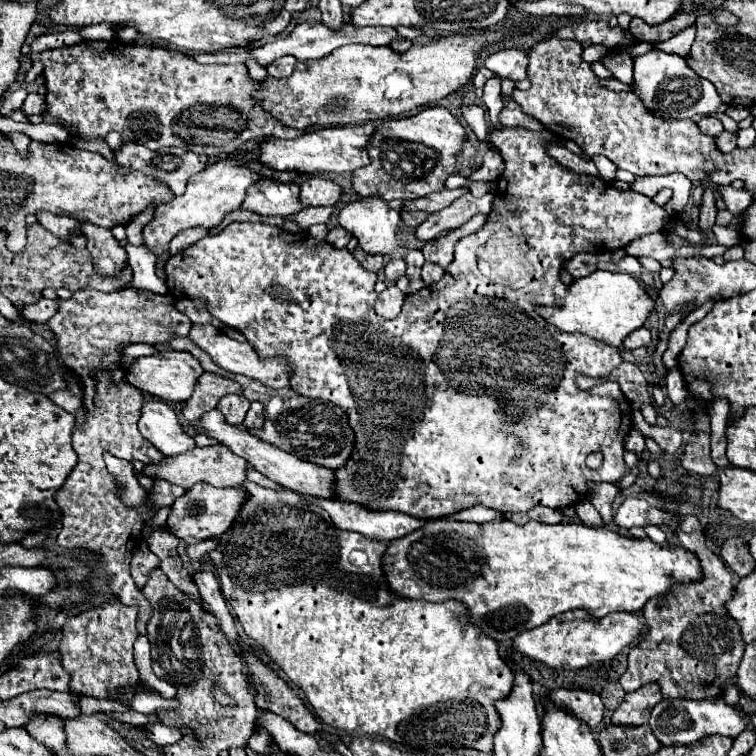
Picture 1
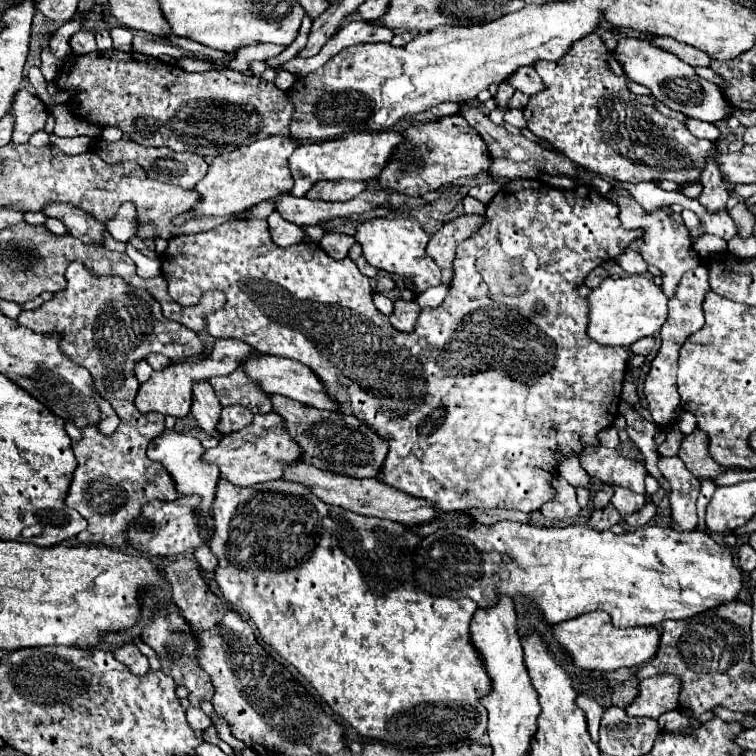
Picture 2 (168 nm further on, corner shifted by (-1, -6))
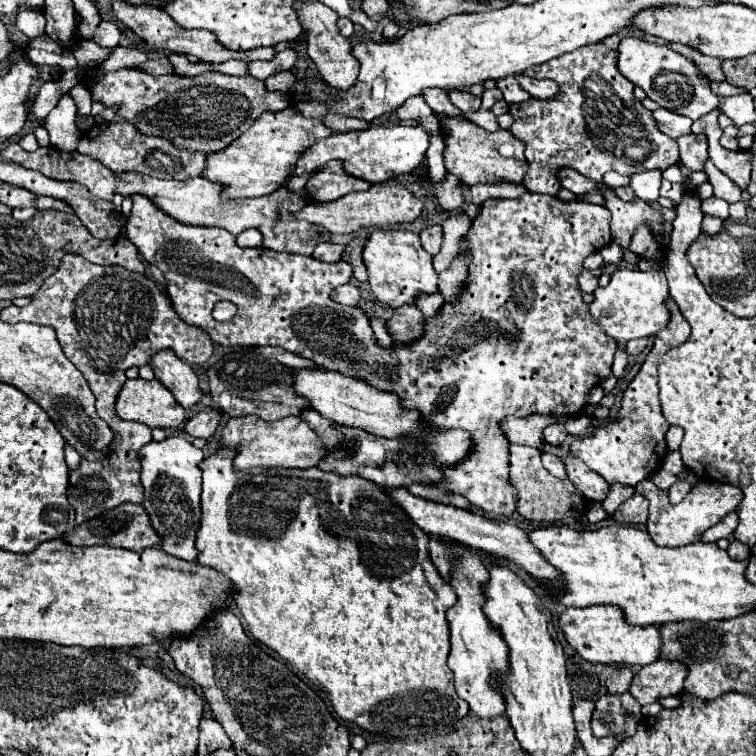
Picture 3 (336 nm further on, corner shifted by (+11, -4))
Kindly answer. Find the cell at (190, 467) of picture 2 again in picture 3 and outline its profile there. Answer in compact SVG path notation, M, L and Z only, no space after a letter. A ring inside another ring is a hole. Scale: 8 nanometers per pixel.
M168 437L164 441L150 441L138 453L142 463L144 509L152 517L154 529L162 537L162 551L184 561L196 561L196 531L200 523L200 491L202 491L202 449L196 449L182 437Z

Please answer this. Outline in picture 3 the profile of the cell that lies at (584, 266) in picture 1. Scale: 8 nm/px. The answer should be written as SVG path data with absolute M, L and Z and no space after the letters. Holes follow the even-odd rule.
M584 269L578 277L578 283L580 283L580 289L586 291L586 293L592 293L596 287L598 287L598 271L588 271Z

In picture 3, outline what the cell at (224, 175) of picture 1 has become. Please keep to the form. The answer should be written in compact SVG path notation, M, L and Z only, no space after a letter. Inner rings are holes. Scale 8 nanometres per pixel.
M284 109L280 113L262 113L262 117L256 119L256 125L252 125L248 133L242 133L226 149L206 155L206 169L202 171L202 177L222 185L222 201L274 193L294 171L298 155L316 141L328 137L330 133L332 131L326 125L300 117L296 109Z

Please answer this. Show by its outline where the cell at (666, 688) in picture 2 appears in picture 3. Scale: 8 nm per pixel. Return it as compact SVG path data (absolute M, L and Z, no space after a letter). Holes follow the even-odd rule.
M658 659L642 667L640 673L634 675L630 693L640 705L650 705L664 697L678 695L682 691L684 677L686 677L684 665Z

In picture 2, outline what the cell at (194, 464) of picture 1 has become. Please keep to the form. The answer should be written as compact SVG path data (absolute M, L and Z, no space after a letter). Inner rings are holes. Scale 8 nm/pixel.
M266 413L266 415L254 415L252 423L234 435L226 435L220 439L220 443L214 449L208 449L204 453L206 463L214 463L220 467L220 473L224 479L232 481L238 487L250 487L262 481L274 481L280 479L288 465L302 461L302 451L296 439L292 439L286 431L284 417L278 413Z

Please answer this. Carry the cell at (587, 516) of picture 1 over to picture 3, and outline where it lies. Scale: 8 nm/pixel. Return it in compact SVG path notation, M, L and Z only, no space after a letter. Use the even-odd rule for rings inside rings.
M544 451L542 453L542 463L544 463L544 467L554 475L554 477L558 477L558 479L568 479L568 475L566 475L566 465L562 463L562 459L560 457L556 457L554 453L550 453L550 451Z

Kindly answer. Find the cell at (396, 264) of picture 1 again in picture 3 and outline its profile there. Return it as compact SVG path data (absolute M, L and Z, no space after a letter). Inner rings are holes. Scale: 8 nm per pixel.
M346 283L346 285L340 285L338 289L332 291L332 299L342 303L342 305L358 305L360 301L360 289L352 283Z

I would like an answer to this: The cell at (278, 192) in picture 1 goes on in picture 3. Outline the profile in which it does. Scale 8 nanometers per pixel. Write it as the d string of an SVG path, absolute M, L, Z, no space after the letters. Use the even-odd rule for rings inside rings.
M384 181L372 185L368 191L352 191L346 197L340 197L332 203L308 203L296 213L296 219L304 219L330 233L354 233L362 227L410 223L420 215L420 211L420 199L416 199L406 187L400 187L396 181Z

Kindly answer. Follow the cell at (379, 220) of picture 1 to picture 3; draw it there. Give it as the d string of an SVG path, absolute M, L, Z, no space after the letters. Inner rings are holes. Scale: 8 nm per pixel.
M374 229L366 239L362 257L368 269L368 283L372 293L380 303L390 305L392 309L412 303L418 291L438 291L438 273L432 269L432 255L422 249L418 235L412 231Z

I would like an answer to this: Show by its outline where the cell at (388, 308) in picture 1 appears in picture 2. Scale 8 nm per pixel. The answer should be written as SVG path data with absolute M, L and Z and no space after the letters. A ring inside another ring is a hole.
M396 301L394 303L394 313L390 315L390 323L394 329L404 331L404 333L412 333L416 319L420 315L420 305L416 301Z

